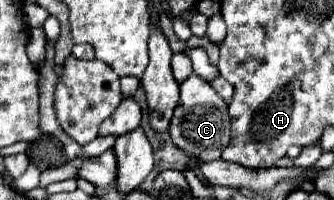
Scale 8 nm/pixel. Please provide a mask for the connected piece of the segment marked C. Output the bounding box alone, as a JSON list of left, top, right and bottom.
[170,75,230,161]

